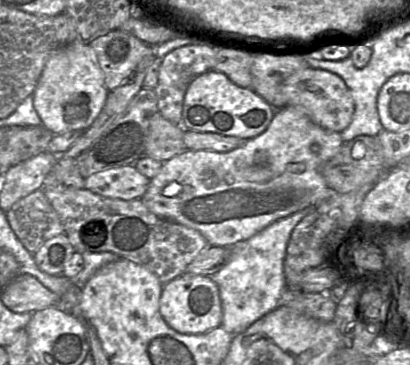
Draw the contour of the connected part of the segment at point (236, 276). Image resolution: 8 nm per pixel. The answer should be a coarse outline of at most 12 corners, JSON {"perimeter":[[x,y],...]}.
{"perimeter":[[314,207],[229,247],[211,275],[221,326],[245,331],[283,303],[284,259]]}

